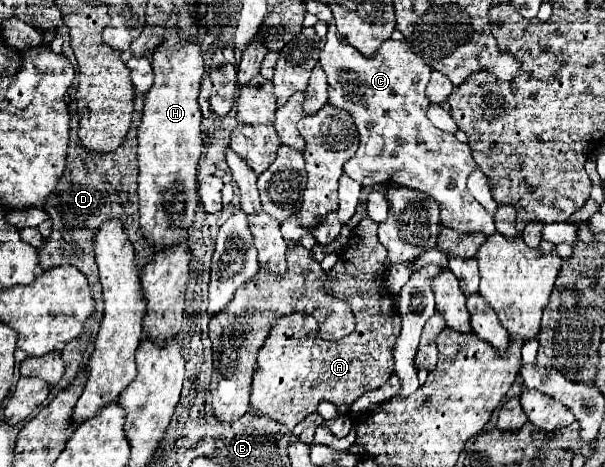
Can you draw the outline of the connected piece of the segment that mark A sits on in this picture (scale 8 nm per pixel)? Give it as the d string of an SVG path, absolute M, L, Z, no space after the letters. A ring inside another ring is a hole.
M364 218L352 230L348 248L340 254L338 264L326 280L326 290L346 300L352 310L356 310L356 330L332 342L332 346L322 346L316 320L306 312L292 312L276 318L258 352L254 368L250 408L256 414L282 422L288 430L294 430L304 416L316 412L320 402L326 400L336 406L350 406L360 396L358 388L362 390L362 386L366 386L366 390L374 390L388 380L394 368L392 348L400 334L400 318L398 330L392 330L396 314L392 310L380 310L384 302L384 262L386 250L378 242L378 224Z

